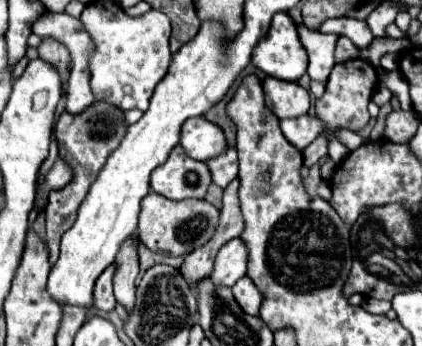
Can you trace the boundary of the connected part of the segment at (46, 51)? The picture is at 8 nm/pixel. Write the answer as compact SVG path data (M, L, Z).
M41 39L41 45L37 47L39 57L47 59L49 63L53 63L55 67L59 67L61 79L67 79L67 65L69 65L69 55L67 55L67 47L63 47L63 43L59 43L57 39Z

